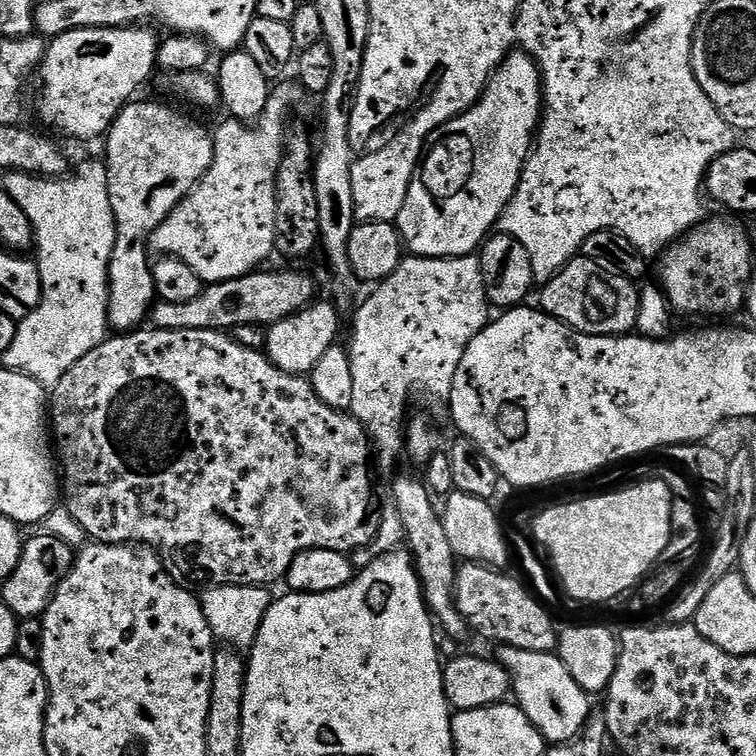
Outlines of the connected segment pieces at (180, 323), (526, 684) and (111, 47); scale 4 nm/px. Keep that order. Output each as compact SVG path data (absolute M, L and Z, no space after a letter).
M257 270L242 278L204 287L194 302L157 302L150 313L153 328L166 330L234 330L238 326L271 326L298 314L317 299L316 284L304 272Z
M501 647L499 652L498 662L508 671L512 680L510 692L515 703L524 711L526 718L530 718L530 722L542 733L549 745L567 744L583 733L590 715L590 696L582 686L574 682L573 675L556 652L505 647Z
M129 26L126 28L83 28L70 30L66 34L55 37L47 45L44 59L40 61L38 77L40 76L40 97L36 100L36 108L40 111L40 120L73 136L76 140L96 140L105 135L112 126L117 114L124 109L125 104L157 71L156 38L151 27Z

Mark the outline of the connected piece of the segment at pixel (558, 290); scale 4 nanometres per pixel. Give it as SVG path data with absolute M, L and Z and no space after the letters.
M573 258L551 279L541 290L538 301L539 307L548 316L569 324L575 332L591 336L623 336L635 329L640 294L637 285L625 276L602 270L598 262Z

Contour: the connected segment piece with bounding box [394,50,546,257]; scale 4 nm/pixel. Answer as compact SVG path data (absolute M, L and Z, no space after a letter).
M513 50L489 78L484 93L472 108L455 116L453 120L447 120L432 133L430 143L412 176L406 202L402 202L402 210L394 221L403 247L411 255L471 256L483 245L499 225L500 216L514 198L520 176L524 173L524 164L532 155L534 137L541 127L540 103L545 103L545 100L540 68L535 60L523 50Z

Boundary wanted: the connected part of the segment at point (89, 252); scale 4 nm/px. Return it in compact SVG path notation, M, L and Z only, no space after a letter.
M88 160L80 168L80 173L69 174L59 178L51 176L35 176L25 172L4 172L2 191L10 194L22 210L26 210L26 218L30 218L30 226L34 230L34 256L40 265L40 281L42 282L42 298L40 305L25 320L19 321L20 329L6 354L2 358L5 368L13 372L21 372L34 378L39 384L54 386L78 362L78 358L86 358L90 350L108 339L110 325L108 323L108 267L116 241L116 223L114 210L110 206L110 190L108 189L108 170L103 163Z

